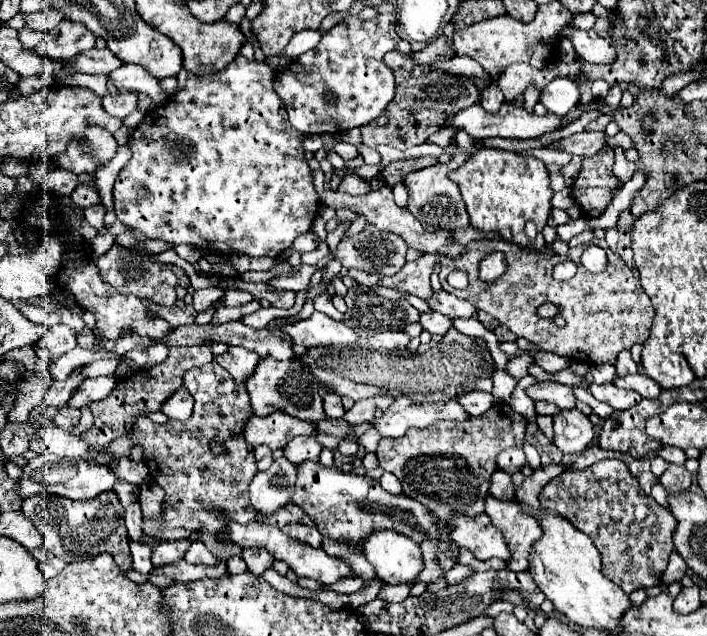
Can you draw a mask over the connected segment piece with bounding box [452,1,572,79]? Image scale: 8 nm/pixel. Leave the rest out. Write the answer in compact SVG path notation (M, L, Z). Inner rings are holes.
M552 1L550 5L538 7L532 23L520 23L508 15L502 15L472 23L464 29L456 29L452 33L454 49L456 55L466 55L476 59L492 75L492 79L498 79L502 67L508 67L518 61L544 69L548 61L556 59L556 49L560 45L560 31L570 23L570 19L572 13L566 7L562 7L560 1Z

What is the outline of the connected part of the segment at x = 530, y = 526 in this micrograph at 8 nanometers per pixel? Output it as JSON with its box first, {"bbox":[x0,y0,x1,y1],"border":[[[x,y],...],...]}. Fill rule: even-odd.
{"bbox":[486,495,542,571],"border":[[[490,495],[486,497],[486,515],[504,533],[508,547],[512,547],[512,559],[508,561],[508,569],[526,571],[528,553],[532,545],[542,537],[540,523],[532,515],[524,513],[518,501],[500,501]]]}

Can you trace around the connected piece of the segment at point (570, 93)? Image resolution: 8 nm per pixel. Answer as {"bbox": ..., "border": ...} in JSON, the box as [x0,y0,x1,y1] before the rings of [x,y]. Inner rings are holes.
{"bbox":[540,77,580,115],"border":[[[554,77],[540,91],[540,103],[556,115],[566,115],[570,109],[576,107],[578,101],[580,101],[580,91],[568,77]]]}

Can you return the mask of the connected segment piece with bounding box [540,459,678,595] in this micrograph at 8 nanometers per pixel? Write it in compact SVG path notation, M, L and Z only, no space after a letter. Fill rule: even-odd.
M604 459L586 469L568 471L568 473L558 475L542 489L540 503L544 505L544 509L560 513L576 529L580 529L582 533L592 537L594 545L598 547L598 551L602 555L602 573L610 581L620 585L624 589L624 593L630 595L636 589L648 589L648 587L654 587L660 583L660 577L668 565L668 557L674 551L672 533L678 523L668 509L660 507L652 497L646 497L642 493L636 477L630 473L626 463L622 463L620 459Z

